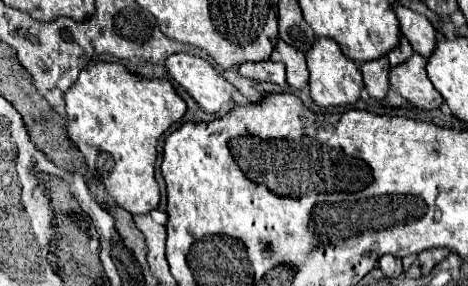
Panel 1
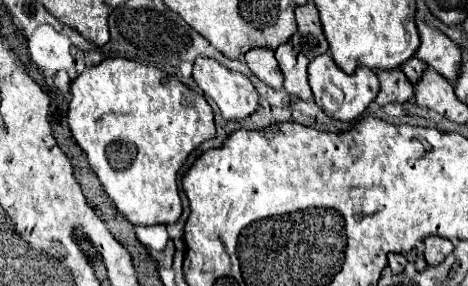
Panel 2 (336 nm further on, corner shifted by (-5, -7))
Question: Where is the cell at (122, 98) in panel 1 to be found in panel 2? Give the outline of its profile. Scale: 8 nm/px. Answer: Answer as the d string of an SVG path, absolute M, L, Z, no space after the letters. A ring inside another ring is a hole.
M106 58L100 64L86 68L70 86L72 102L68 108L68 126L72 138L86 154L90 170L100 180L116 210L134 226L174 224L180 218L182 202L178 196L176 172L196 146L216 134L212 108L206 98L190 88L184 88L186 86L174 76L168 78L168 74L154 66L126 58Z

